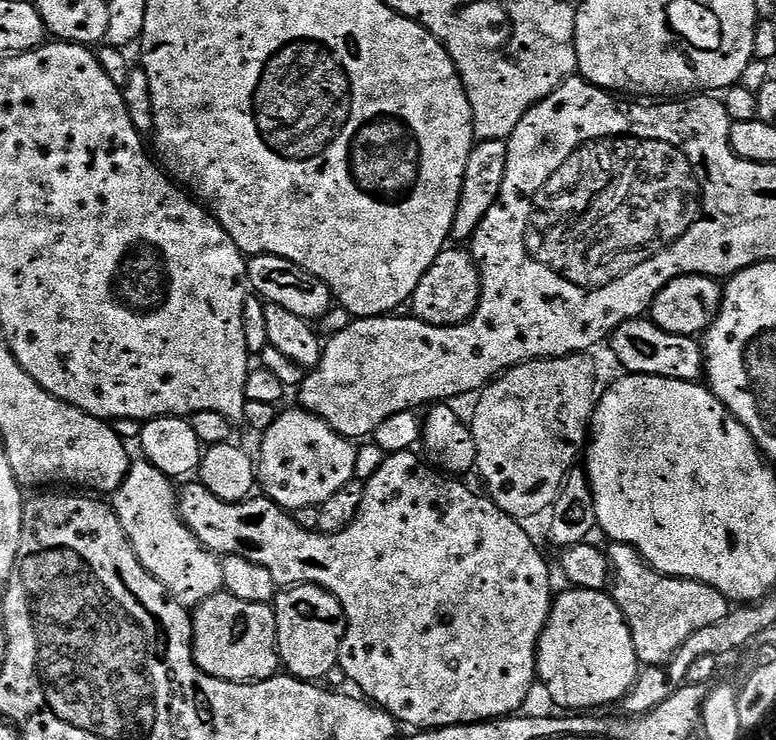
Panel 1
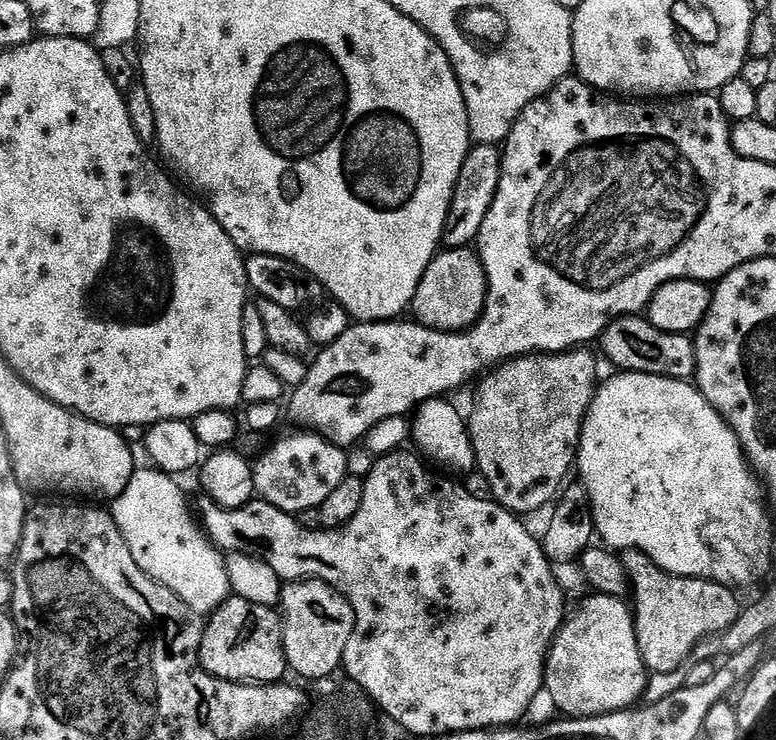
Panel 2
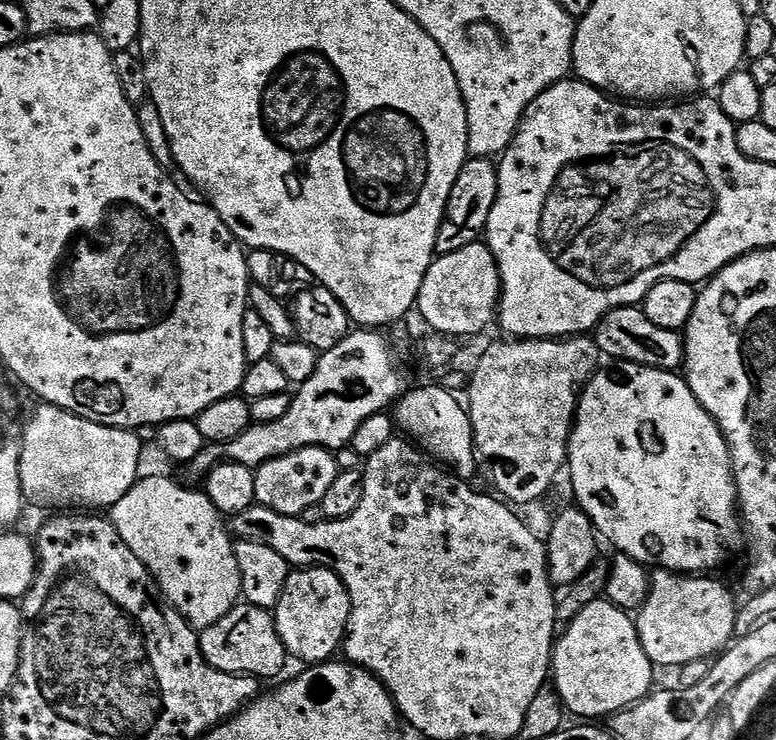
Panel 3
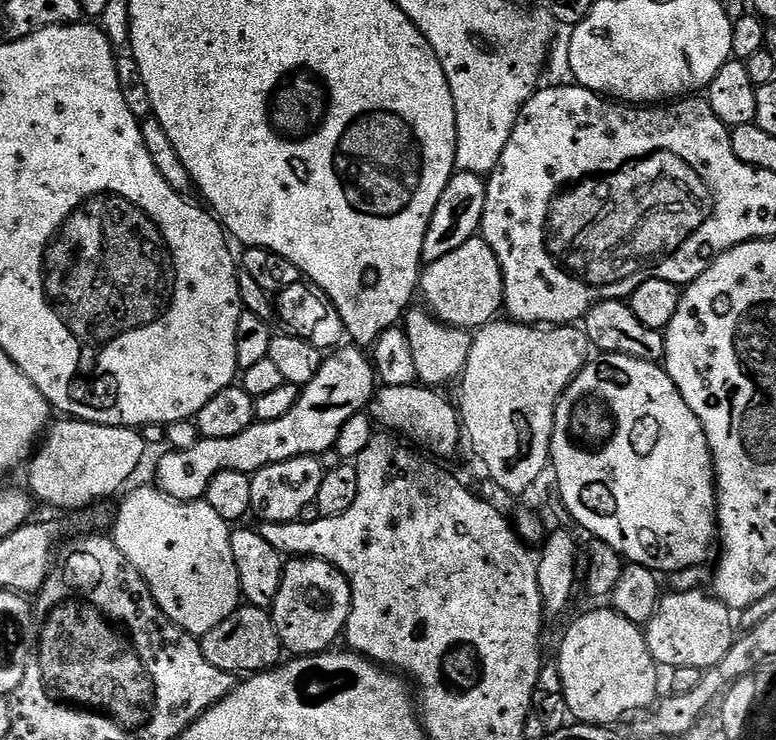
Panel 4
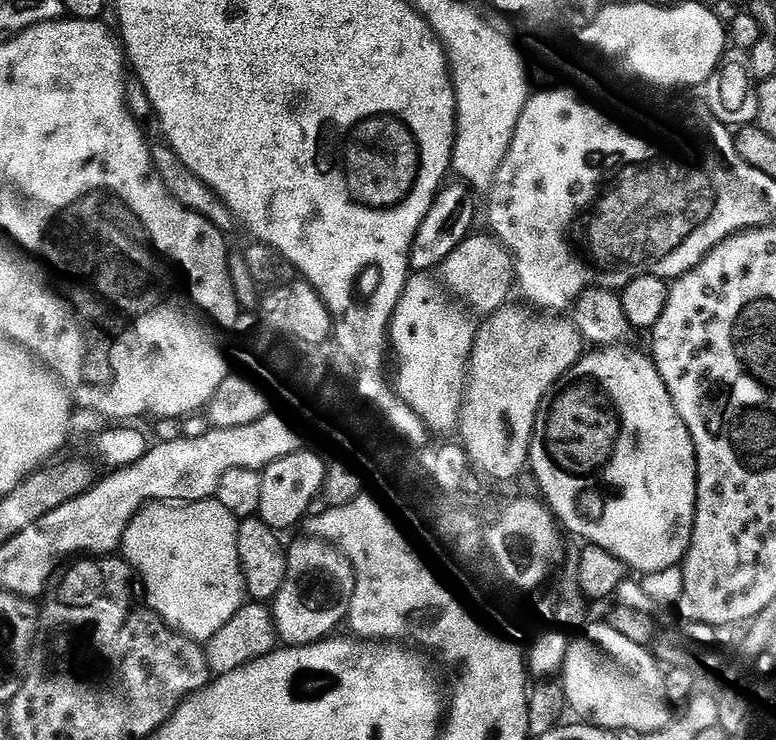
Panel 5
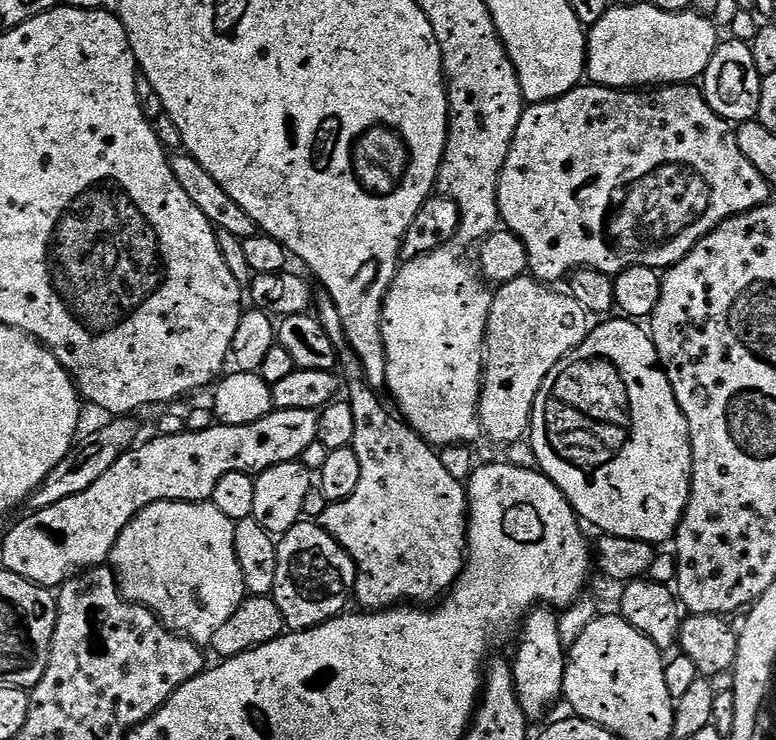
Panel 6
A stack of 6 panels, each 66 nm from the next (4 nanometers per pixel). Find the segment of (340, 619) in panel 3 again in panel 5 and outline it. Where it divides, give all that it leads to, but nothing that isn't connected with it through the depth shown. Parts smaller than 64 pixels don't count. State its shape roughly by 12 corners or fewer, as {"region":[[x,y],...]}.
{"region":[[315,534],[287,549],[279,639],[316,644],[347,621],[356,575]]}

